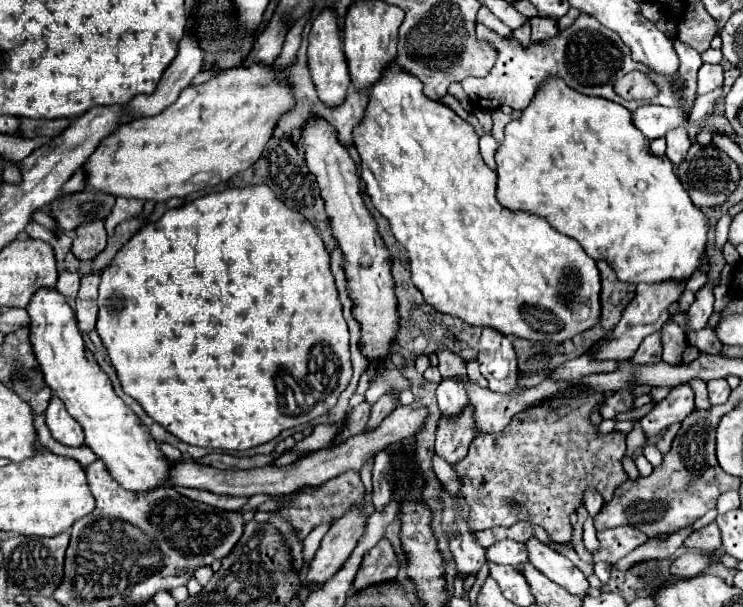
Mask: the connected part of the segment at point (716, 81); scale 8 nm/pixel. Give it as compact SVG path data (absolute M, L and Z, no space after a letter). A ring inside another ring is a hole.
M703 64L699 68L697 92L707 94L707 92L711 92L719 86L723 86L723 68L721 68L721 64Z

